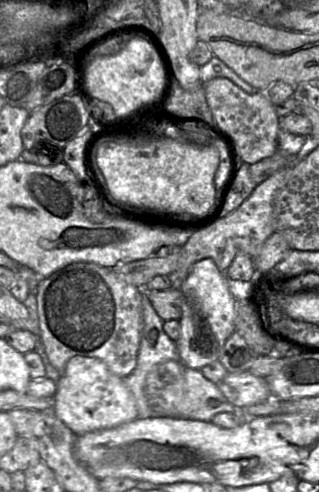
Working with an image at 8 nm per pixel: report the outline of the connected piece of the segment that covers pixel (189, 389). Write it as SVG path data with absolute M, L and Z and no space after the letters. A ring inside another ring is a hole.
M146 291L142 292L142 321L136 368L124 378L137 403L137 419L167 417L211 421L218 413L237 410L230 402L223 403L226 397L200 370L182 363L175 341L163 330L164 320L153 308ZM153 329L158 331L158 336L151 342L150 331Z

